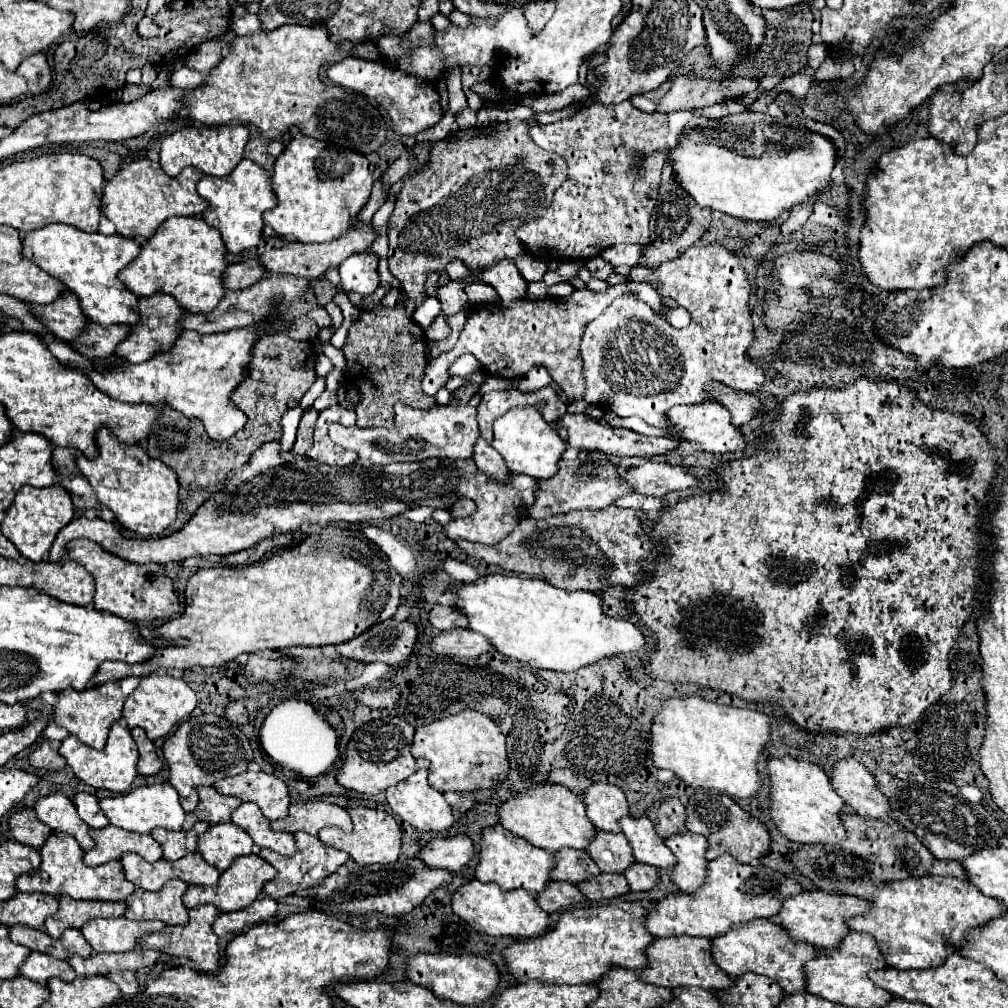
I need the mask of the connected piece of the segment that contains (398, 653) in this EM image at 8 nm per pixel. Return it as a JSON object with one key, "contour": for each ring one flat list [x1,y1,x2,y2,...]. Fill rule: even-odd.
{"contour":[[386,619,378,625,372,625,366,633,360,633,358,637,336,645,338,655,342,655,344,659,352,659,358,663,386,663,386,665,402,665,412,657,412,649,418,641,418,629,416,623,412,619,404,619,404,621,396,621,396,619]]}

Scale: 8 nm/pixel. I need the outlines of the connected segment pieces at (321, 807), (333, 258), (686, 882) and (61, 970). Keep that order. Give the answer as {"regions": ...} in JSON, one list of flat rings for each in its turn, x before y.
{"regions":[[[308,801,304,805,292,803,288,817,270,823,274,831,288,831,288,833,306,831,310,835,318,835,320,829,330,825,346,833,350,833,350,829,354,827,346,809,332,803,324,803,324,801]],[[358,223,358,227,354,227,350,233,346,233,344,237,330,241,330,243,300,243,300,241,292,241,280,249,266,249,260,255,262,265,274,273,274,275,284,275,284,273,292,273,292,275,302,275,308,279,322,279,324,273,330,267,338,267,346,257,354,255,354,253,362,253,366,249,372,247,372,243,376,241,376,231,372,223]],[[684,831,668,837,666,845,672,849,672,853,678,859,670,879,676,883,680,891,696,893,702,887,702,881,706,881,706,865,708,865,706,837]],[[30,953,26,963,20,967,20,973,24,973,24,977,36,983,46,983,48,979,54,979,54,977,62,981,76,979,76,973,68,961,62,961,50,955,42,955,42,953]]]}

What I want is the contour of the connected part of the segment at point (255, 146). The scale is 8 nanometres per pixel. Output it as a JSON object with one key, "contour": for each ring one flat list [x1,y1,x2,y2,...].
{"contour":[[254,137,254,139,250,139,246,149,244,149,244,157,252,159,254,163,258,163,264,169,270,171,274,167,276,159,268,153,268,143,270,143,270,139,266,139,266,137]]}

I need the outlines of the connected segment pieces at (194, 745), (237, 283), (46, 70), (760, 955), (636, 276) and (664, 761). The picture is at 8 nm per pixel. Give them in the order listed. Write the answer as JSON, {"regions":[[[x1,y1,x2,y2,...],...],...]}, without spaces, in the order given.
{"regions":[[[198,715,184,721,176,733,166,739,164,759,170,767,170,785,178,791,182,809,190,813,198,807,198,785,214,785,222,777,244,773,248,763,254,759,254,751,240,725,218,715]],[[258,259,240,261,240,263,230,265,230,269,226,269,224,287,226,289,246,289,246,287,258,283,264,275,266,275,266,269,262,269]],[[34,53,16,69,16,73,26,77,30,93,44,93,52,83,54,71,46,59,46,53]],[[754,919,750,923,730,929,722,937,712,939,714,963,726,971,730,977,740,977,744,973,766,975,776,981,788,995,806,993,806,961,818,957,816,945,806,945,806,941,790,939,790,933,768,919]],[[634,266,628,274,628,280,629,282,645,281,646,278,653,277,654,271,653,268]],[[700,697,668,699,656,713,650,733,650,753,658,769,674,771,684,783,716,789,728,797,756,797,764,787,758,759,764,755,772,735,772,717,730,705,704,701]]]}

